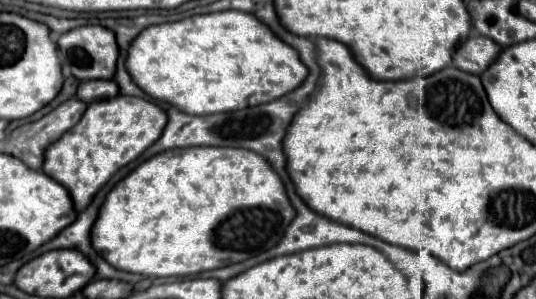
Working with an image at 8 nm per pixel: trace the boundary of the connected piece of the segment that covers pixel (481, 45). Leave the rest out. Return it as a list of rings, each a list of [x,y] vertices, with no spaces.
[[[472,35],[464,45],[458,47],[454,55],[454,65],[468,73],[482,75],[500,55],[502,47],[484,35]]]

